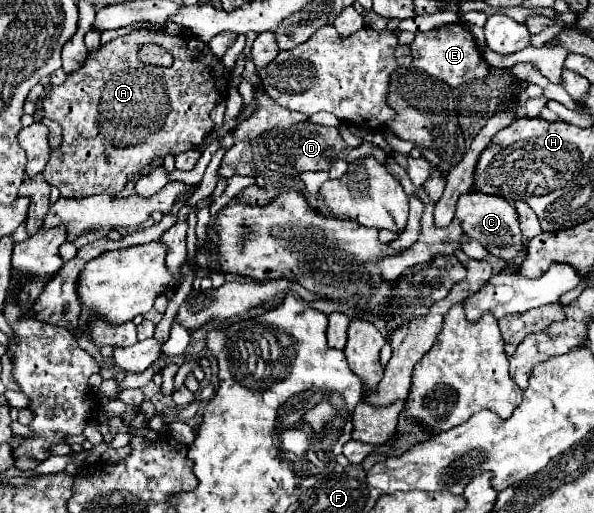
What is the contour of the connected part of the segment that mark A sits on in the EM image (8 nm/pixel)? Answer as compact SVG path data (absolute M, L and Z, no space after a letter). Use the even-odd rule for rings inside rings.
M133 30L127 36L119 36L103 44L101 50L89 54L81 68L71 72L61 86L53 86L49 94L43 96L43 116L59 122L63 128L63 144L51 150L43 176L63 198L85 198L95 194L117 196L125 184L141 176L153 160L199 148L213 130L209 112L227 98L229 86L231 74L225 70L221 58L213 56L209 46L195 36L171 36L151 30ZM145 42L163 42L163 48L169 48L175 58L173 66L153 68L151 64L137 62L137 50Z

